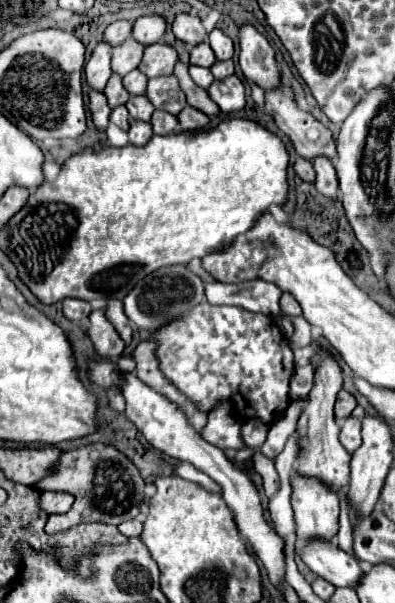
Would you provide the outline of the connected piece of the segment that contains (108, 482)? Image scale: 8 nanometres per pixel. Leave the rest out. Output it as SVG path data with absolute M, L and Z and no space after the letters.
M95 443L83 445L81 449L61 453L59 461L53 465L53 473L35 483L39 491L67 491L75 497L73 507L63 515L49 515L45 531L57 533L85 521L101 521L119 525L139 515L139 505L145 499L145 481L141 479L137 467L121 455L115 447Z

